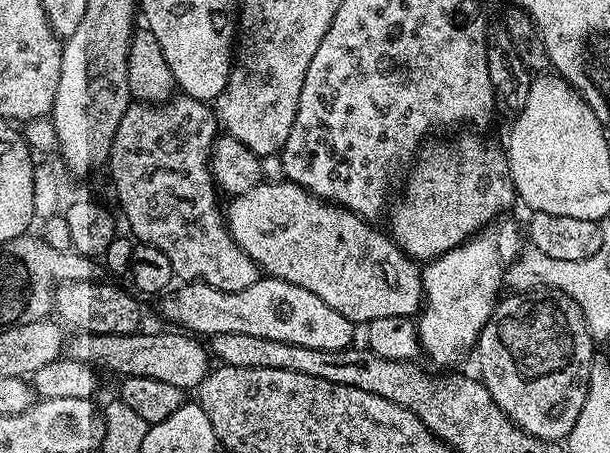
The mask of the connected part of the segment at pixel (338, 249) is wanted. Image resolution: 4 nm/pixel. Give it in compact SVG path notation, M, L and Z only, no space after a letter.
M286 180L262 181L245 194L232 197L229 203L225 210L229 233L268 277L310 291L354 324L387 317L412 317L420 311L424 301L420 267L390 235L375 230L370 221L356 212L323 201Z

